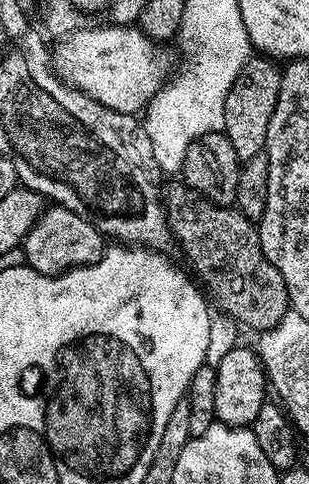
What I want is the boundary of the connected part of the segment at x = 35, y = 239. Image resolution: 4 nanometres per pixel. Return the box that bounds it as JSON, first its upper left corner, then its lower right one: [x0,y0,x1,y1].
[22,206,106,275]

